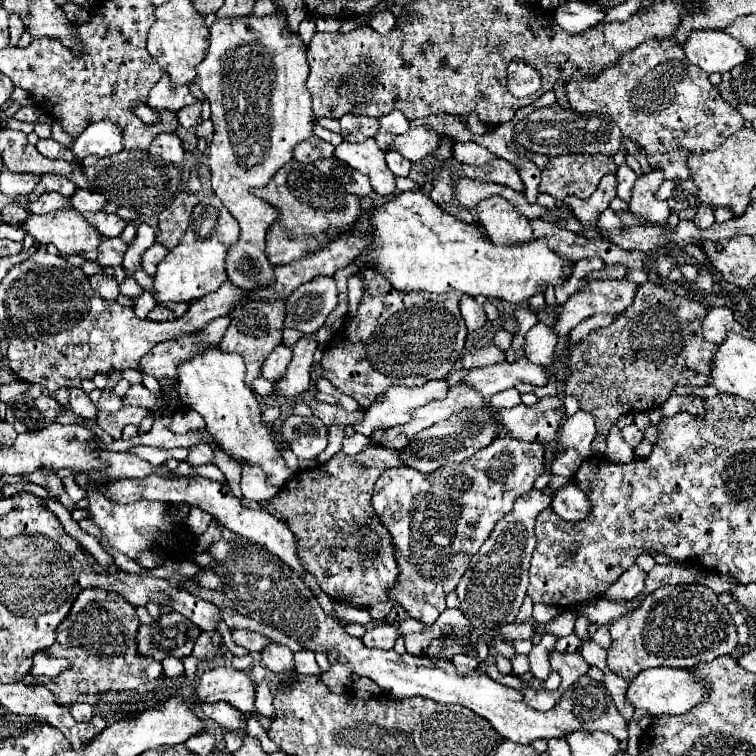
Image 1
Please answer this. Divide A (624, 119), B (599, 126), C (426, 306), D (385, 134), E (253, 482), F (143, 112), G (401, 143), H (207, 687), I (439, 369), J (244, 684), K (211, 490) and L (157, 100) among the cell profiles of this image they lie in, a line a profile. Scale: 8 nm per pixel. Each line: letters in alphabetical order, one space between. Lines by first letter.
A
B
C I
D
E
F
G
H J
K
L

